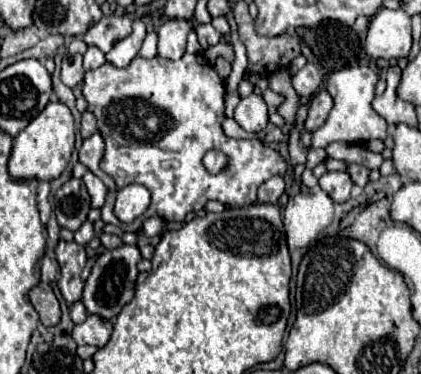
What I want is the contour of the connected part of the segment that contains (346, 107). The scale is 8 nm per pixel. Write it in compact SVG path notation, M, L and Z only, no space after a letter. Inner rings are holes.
M347 65L331 73L327 79L327 91L333 97L333 109L329 111L325 123L317 131L313 131L311 147L325 149L333 141L343 141L349 145L365 145L371 139L385 139L387 123L371 107L377 81L379 81L379 75L369 65Z

